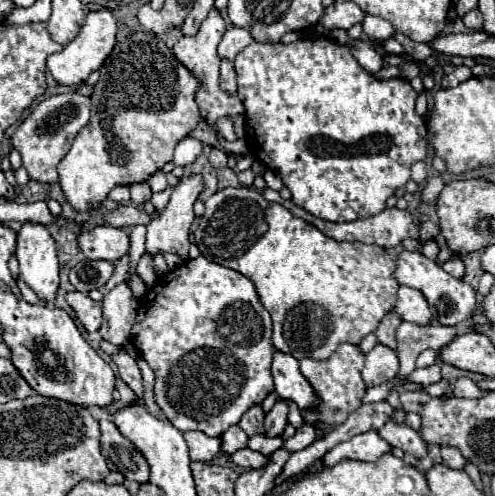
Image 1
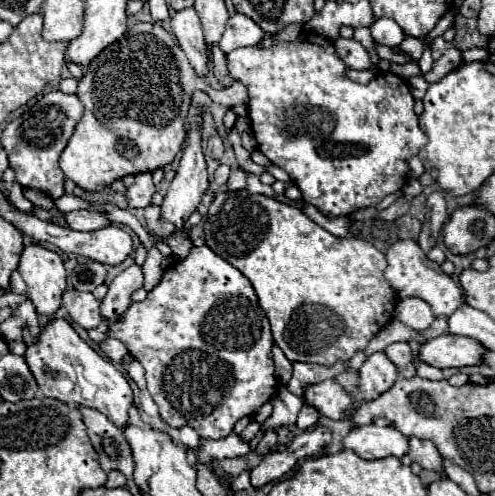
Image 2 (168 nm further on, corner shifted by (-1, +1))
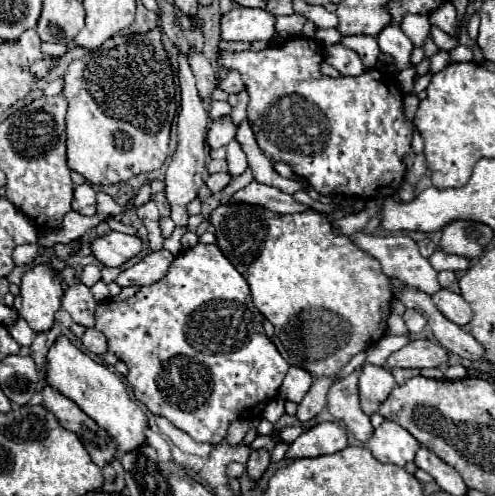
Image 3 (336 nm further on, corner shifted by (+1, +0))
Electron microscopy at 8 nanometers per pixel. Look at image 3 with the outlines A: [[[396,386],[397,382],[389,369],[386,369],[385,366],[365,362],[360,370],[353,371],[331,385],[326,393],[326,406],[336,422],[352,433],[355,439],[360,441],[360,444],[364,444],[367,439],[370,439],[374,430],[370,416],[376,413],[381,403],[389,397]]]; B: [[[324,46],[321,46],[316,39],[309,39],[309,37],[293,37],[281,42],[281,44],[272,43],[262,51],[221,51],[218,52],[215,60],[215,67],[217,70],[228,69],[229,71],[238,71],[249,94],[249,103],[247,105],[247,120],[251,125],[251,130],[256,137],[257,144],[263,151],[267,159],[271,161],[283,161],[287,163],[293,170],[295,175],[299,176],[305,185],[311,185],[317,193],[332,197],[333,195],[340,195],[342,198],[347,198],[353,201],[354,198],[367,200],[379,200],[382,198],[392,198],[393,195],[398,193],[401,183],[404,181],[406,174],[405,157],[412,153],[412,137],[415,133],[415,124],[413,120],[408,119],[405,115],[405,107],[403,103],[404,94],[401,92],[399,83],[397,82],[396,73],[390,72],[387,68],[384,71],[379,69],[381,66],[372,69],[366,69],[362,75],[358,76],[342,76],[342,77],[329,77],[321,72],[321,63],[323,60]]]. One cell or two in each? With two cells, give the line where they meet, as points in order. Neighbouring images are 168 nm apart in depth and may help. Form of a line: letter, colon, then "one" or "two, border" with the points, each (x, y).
A: two, border (360, 370), (357, 379), (360, 408), (370, 415)
B: one

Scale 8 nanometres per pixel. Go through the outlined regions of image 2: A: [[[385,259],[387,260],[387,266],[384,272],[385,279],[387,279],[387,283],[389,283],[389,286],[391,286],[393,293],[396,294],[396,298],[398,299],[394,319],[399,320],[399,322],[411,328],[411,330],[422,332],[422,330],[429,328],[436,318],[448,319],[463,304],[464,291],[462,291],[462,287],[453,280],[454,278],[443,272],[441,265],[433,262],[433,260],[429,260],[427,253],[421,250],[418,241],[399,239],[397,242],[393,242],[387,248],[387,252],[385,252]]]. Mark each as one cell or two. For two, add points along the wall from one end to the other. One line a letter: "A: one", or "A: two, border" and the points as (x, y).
A: two, border (398, 299), (412, 296), (420, 297), (436, 317)

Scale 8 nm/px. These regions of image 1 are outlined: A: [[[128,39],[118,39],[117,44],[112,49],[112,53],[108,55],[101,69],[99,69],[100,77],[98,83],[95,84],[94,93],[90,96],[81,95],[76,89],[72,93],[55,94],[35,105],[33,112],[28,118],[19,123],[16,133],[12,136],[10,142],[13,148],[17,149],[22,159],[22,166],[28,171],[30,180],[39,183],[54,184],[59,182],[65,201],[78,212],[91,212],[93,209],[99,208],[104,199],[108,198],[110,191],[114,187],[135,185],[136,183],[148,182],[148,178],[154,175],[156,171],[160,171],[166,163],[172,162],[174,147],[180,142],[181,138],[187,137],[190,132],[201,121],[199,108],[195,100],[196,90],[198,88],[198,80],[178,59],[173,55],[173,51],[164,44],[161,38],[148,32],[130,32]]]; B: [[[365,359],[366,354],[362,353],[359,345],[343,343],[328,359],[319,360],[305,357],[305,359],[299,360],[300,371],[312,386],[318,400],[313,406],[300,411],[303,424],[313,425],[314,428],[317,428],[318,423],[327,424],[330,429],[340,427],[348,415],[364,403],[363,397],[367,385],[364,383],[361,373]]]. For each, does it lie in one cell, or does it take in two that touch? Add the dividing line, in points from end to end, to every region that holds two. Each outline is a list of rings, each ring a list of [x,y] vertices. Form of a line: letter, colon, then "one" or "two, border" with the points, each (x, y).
A: two, border (90, 96), (89, 121), (75, 135), (71, 146), (57, 164), (56, 171), (59, 181)
B: one

